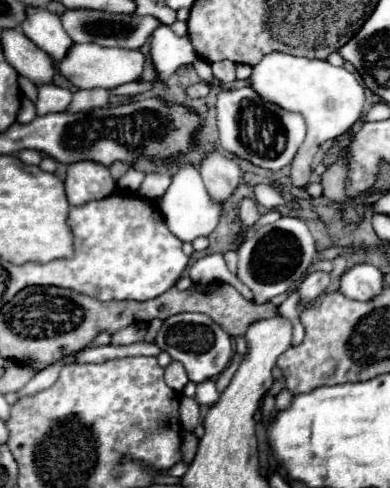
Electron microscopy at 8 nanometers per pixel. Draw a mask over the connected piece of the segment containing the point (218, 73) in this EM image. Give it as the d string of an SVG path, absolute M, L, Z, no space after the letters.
M219 61L219 63L211 63L211 67L213 67L213 75L221 83L235 81L235 63L231 63L231 61Z

